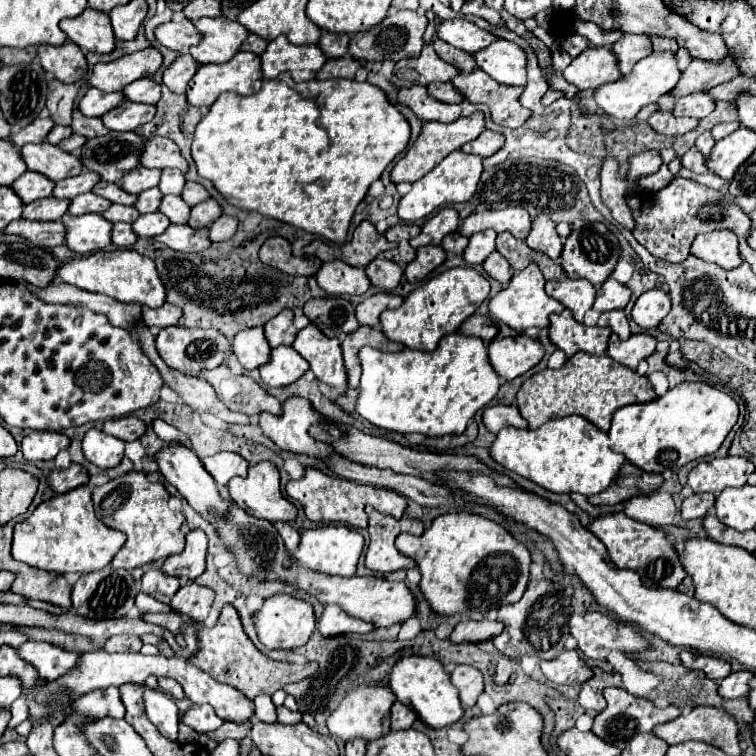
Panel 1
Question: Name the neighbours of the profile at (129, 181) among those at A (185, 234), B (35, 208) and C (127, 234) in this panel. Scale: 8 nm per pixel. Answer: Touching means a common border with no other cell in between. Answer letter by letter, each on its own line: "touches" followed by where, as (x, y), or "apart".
A: apart
B: apart
C: apart

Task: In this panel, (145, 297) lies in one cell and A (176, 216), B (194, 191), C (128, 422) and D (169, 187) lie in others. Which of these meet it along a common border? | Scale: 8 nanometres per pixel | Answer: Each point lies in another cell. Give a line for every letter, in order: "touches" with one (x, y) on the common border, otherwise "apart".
A: apart
B: apart
C: apart
D: apart

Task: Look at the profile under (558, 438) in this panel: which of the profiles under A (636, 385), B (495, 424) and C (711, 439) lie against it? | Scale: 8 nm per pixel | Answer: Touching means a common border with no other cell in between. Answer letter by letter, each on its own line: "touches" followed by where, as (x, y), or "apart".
A: touches (570, 415)
B: touches (511, 426)
C: touches (613, 449)

